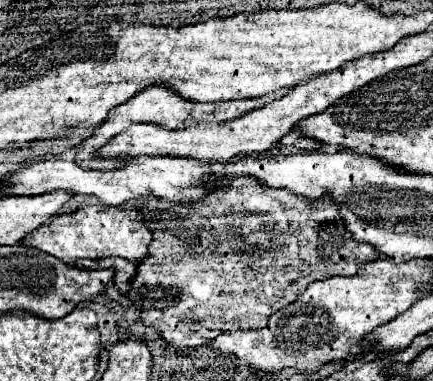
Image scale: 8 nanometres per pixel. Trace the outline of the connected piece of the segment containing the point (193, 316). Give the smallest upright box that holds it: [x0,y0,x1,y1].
[128,178,378,346]

